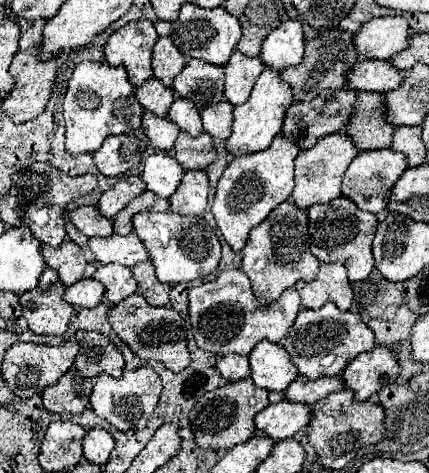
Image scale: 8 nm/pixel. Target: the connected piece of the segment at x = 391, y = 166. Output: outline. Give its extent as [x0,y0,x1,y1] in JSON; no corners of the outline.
[342,149,406,213]

